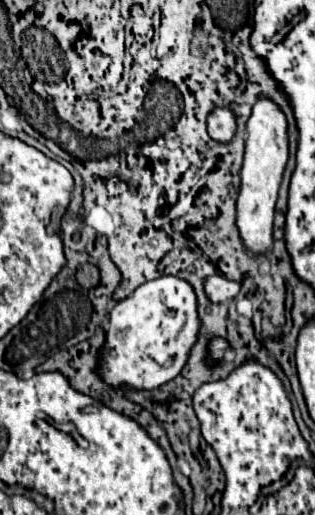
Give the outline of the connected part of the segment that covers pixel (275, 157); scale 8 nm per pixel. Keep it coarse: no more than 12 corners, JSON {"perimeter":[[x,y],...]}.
{"perimeter":[[259,96],[247,120],[239,234],[273,244],[289,158],[287,118]]}

